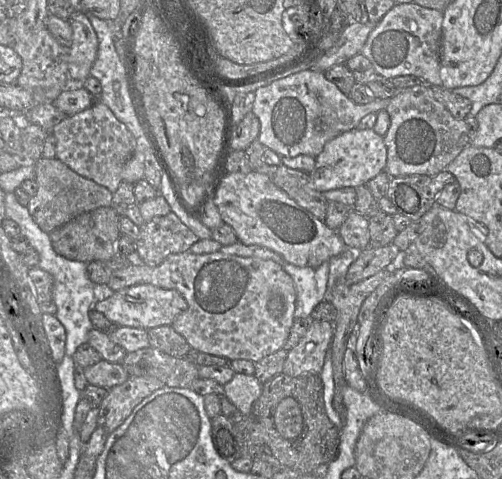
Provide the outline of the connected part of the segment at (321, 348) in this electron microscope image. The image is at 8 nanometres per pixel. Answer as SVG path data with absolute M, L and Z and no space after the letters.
M312 321L306 334L287 352L282 373L297 377L320 374L334 335L334 323Z

